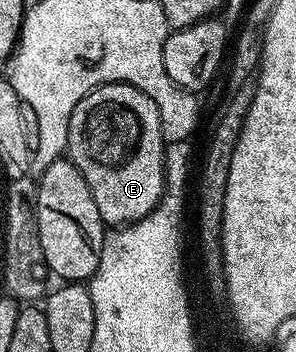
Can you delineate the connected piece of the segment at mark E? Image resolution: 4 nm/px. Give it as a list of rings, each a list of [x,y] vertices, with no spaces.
[[[101,86],[87,94],[74,108],[68,129],[67,157],[82,172],[108,228],[142,220],[164,195],[164,159],[148,158],[143,150],[143,134],[148,130],[147,120],[140,118],[144,110],[140,106],[128,107],[123,92],[120,88]]]

